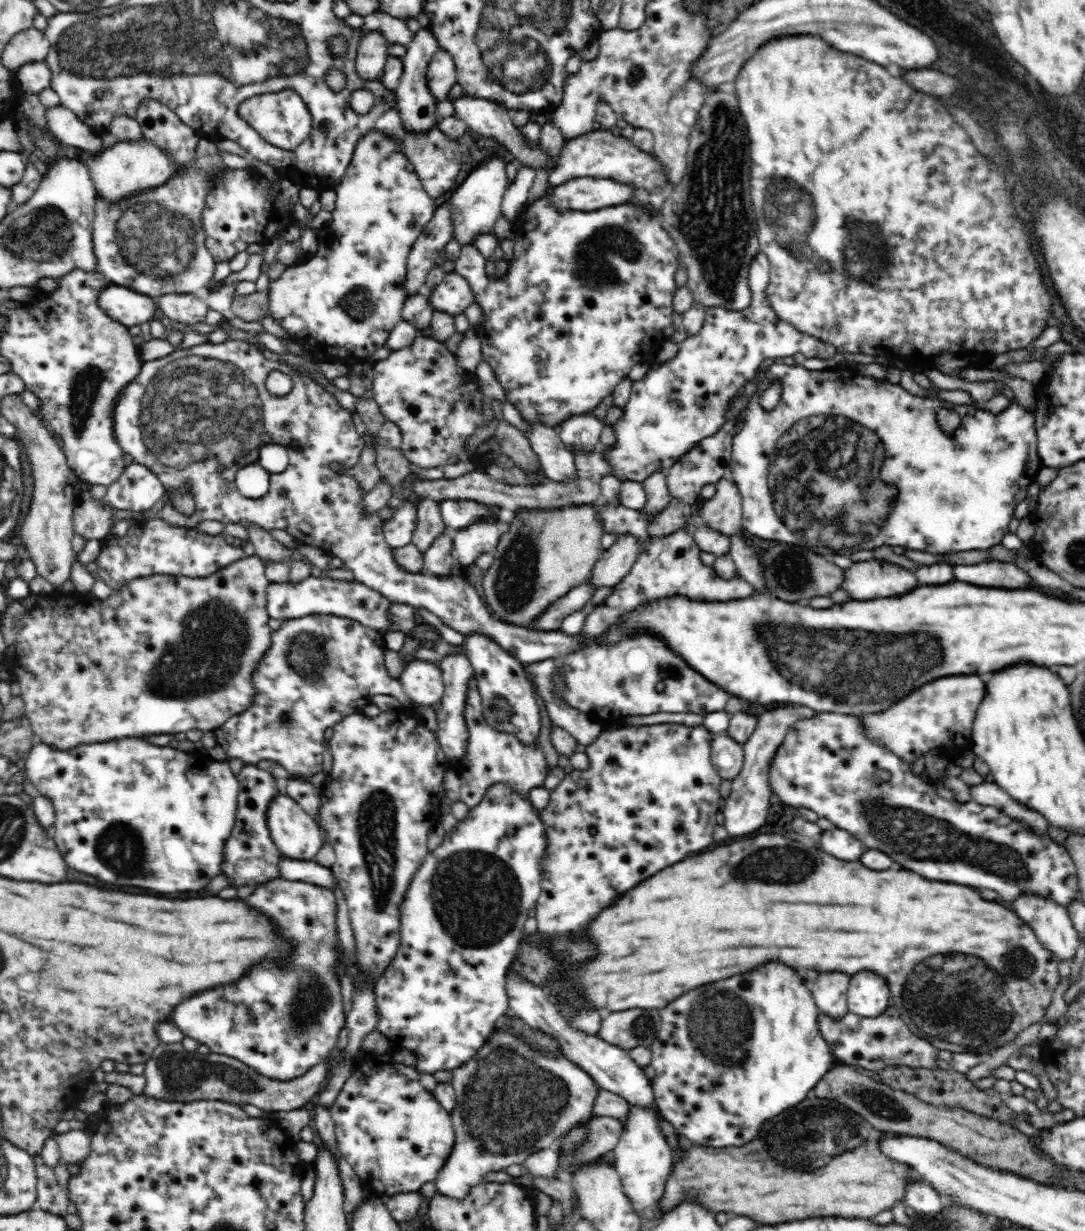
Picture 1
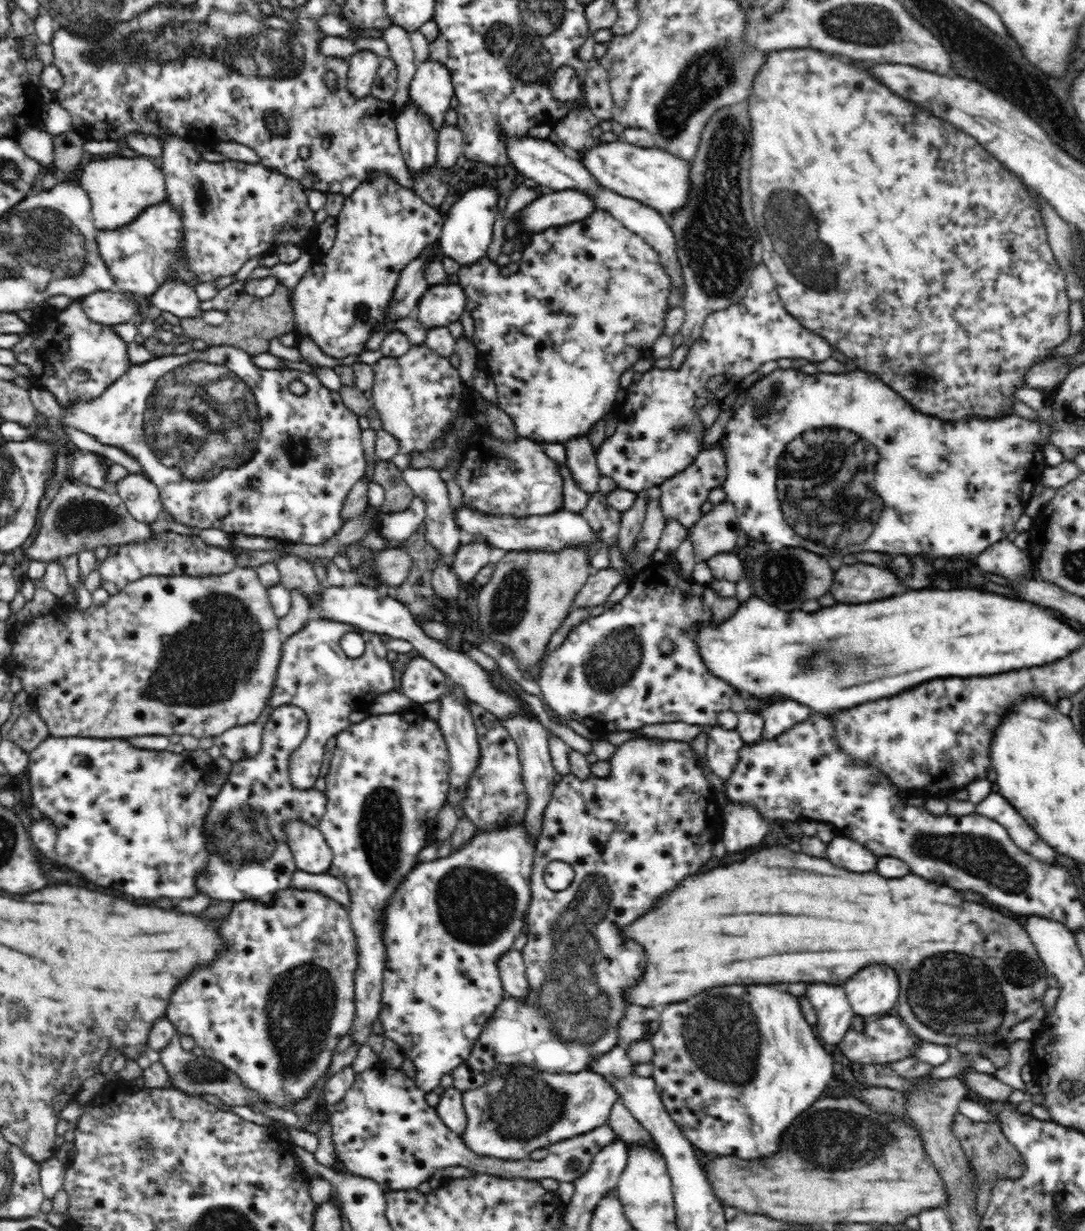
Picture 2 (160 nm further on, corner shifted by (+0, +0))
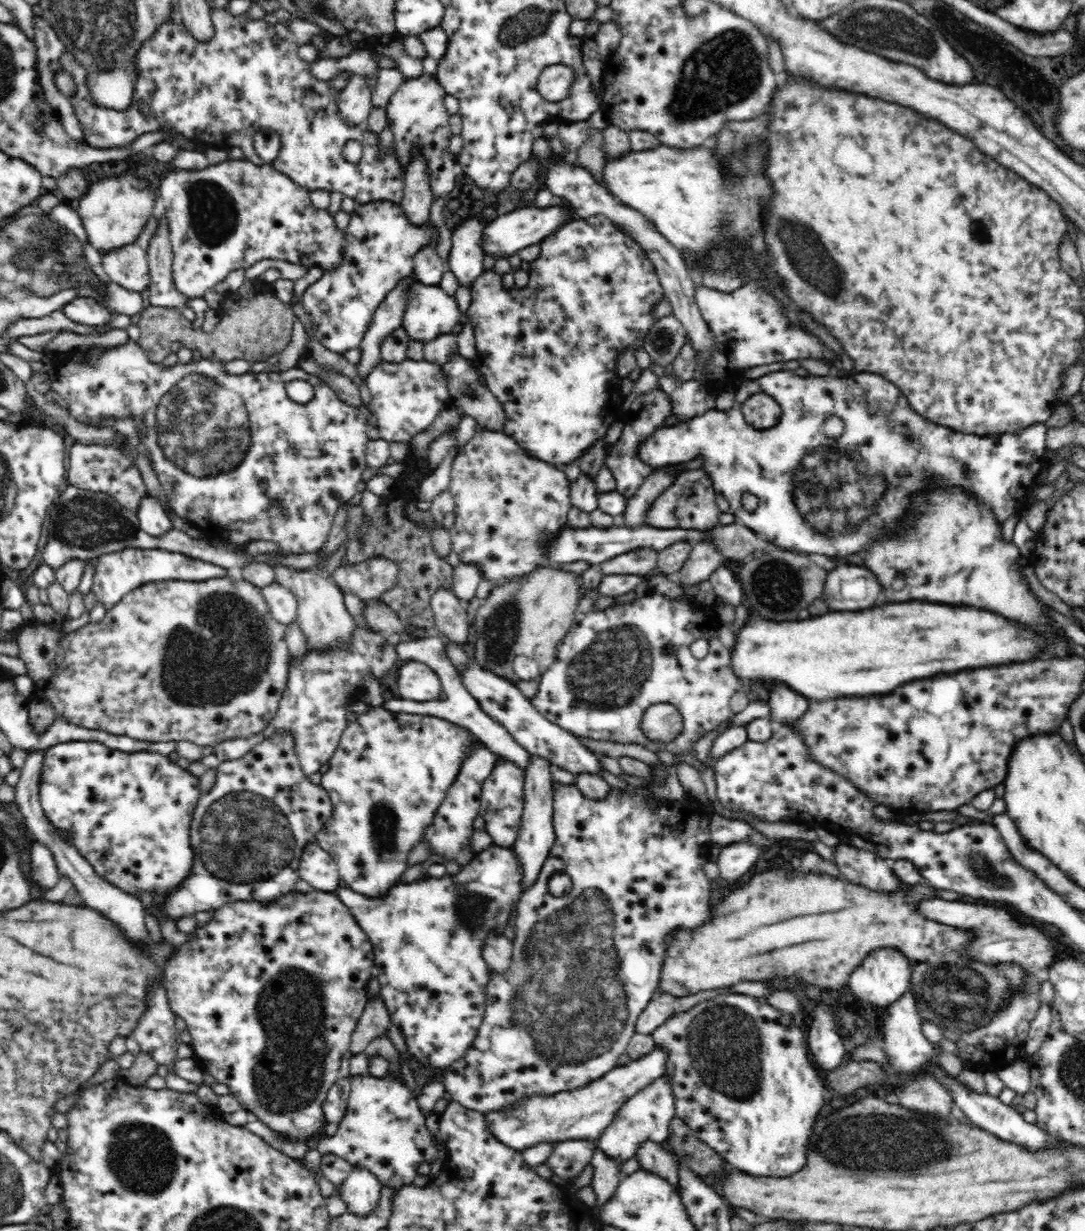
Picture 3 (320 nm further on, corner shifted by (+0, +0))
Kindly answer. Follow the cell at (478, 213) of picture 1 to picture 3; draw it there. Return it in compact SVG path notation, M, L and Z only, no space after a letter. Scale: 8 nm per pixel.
M474 215L468 217L452 230L452 250L446 262L462 286L470 289L484 271L482 237L488 222Z

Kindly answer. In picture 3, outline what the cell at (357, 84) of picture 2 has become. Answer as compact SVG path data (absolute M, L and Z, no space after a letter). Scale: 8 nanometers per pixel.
M352 74L346 88L339 92L337 100L341 121L350 126L360 126L367 122L373 108L371 96L372 91L366 85L364 77Z

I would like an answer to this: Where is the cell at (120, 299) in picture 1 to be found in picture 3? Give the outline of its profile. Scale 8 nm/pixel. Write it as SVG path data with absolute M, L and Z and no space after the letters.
M80 297L66 303L60 309L76 325L97 326L107 323L112 318L107 306L98 303L91 297Z

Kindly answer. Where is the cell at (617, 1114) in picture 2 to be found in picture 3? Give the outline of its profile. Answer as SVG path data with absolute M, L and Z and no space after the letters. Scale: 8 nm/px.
M647 1141L641 1145L634 1157L647 1172L656 1174L656 1177L668 1181L678 1189L679 1166L672 1152L662 1148L658 1143Z

